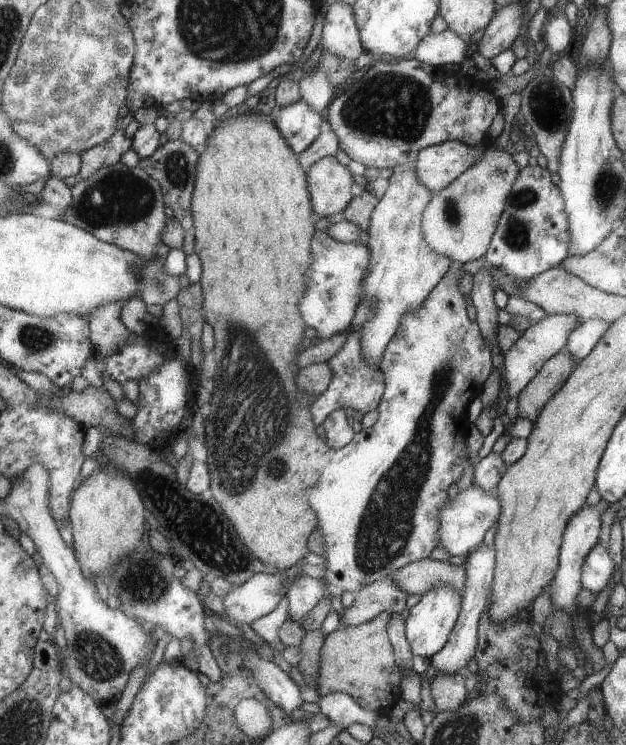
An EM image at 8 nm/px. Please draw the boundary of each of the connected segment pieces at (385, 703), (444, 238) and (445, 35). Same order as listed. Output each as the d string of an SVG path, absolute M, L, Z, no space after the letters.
M383 611L376 614L371 620L358 625L340 627L328 635L324 635L318 658L320 660L318 686L315 687L321 697L327 693L345 693L356 700L362 709L385 716L385 712L395 704L395 700L400 698L400 678L402 677L399 672L395 672L394 651L387 631L388 618L392 614Z
M491 142L487 144L479 161L461 173L451 185L433 192L422 214L422 233L428 247L460 265L483 255L496 230L500 214L504 212L517 172L520 170L507 152L494 147Z
M449 29L441 33L427 33L414 48L413 59L439 70L443 64L461 64L472 51L468 42Z

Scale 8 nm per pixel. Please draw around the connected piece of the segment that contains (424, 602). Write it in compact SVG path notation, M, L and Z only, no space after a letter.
M449 585L433 587L421 595L417 604L410 608L404 620L404 631L413 656L428 661L433 655L444 648L460 614L462 596Z

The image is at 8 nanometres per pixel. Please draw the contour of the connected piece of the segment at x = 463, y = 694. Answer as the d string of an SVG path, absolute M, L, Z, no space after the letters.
M459 673L452 675L437 674L435 678L429 679L429 684L430 695L439 712L454 711L471 696L465 689L465 682Z

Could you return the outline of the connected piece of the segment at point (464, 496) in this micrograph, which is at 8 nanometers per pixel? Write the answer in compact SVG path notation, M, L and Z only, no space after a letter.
M471 484L463 492L457 493L454 500L440 506L439 528L437 529L438 545L441 545L450 556L469 553L475 545L482 542L483 534L496 524L499 513L500 502L497 496L487 495Z

